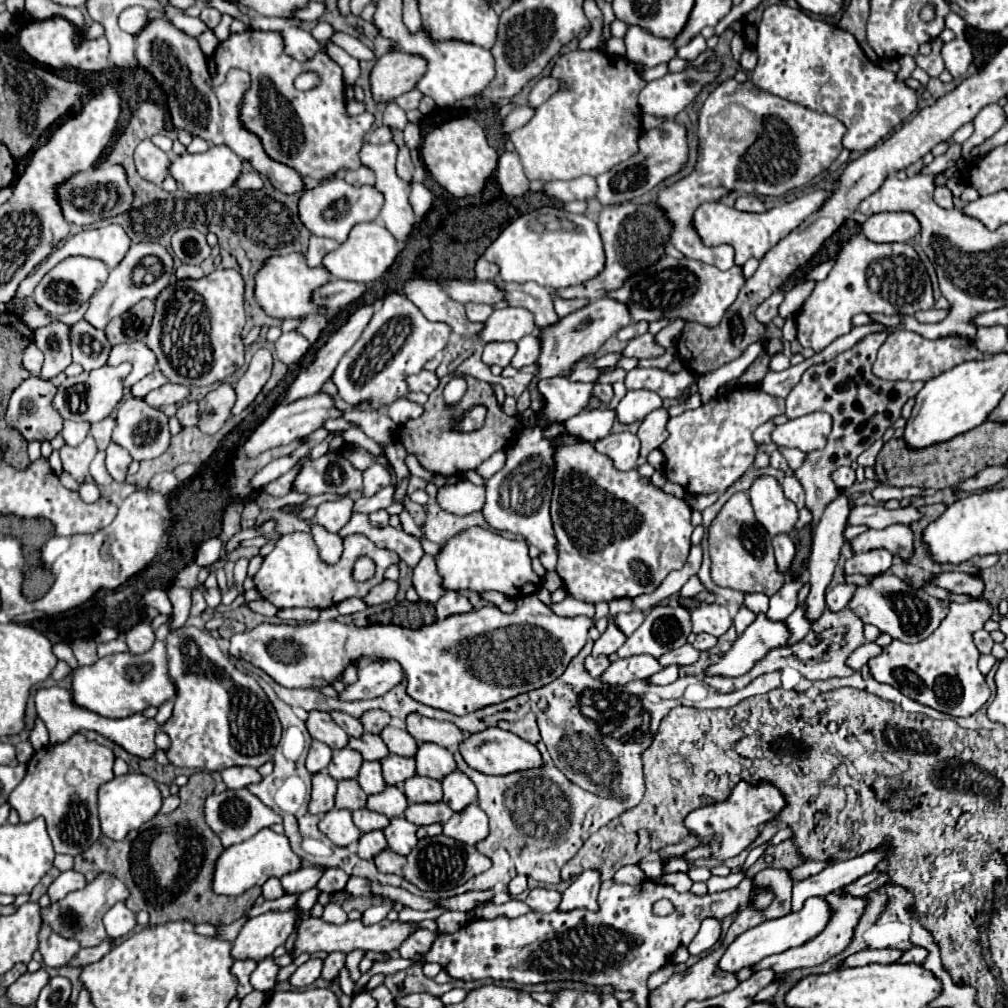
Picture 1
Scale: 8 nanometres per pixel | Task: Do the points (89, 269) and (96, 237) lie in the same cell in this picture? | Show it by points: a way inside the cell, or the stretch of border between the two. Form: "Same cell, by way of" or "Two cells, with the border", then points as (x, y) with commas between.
Two cells, with the border (32, 295), (37, 284), (43, 279), (43, 276), (65, 258), (88, 256), (92, 259), (102, 260), (110, 269)

